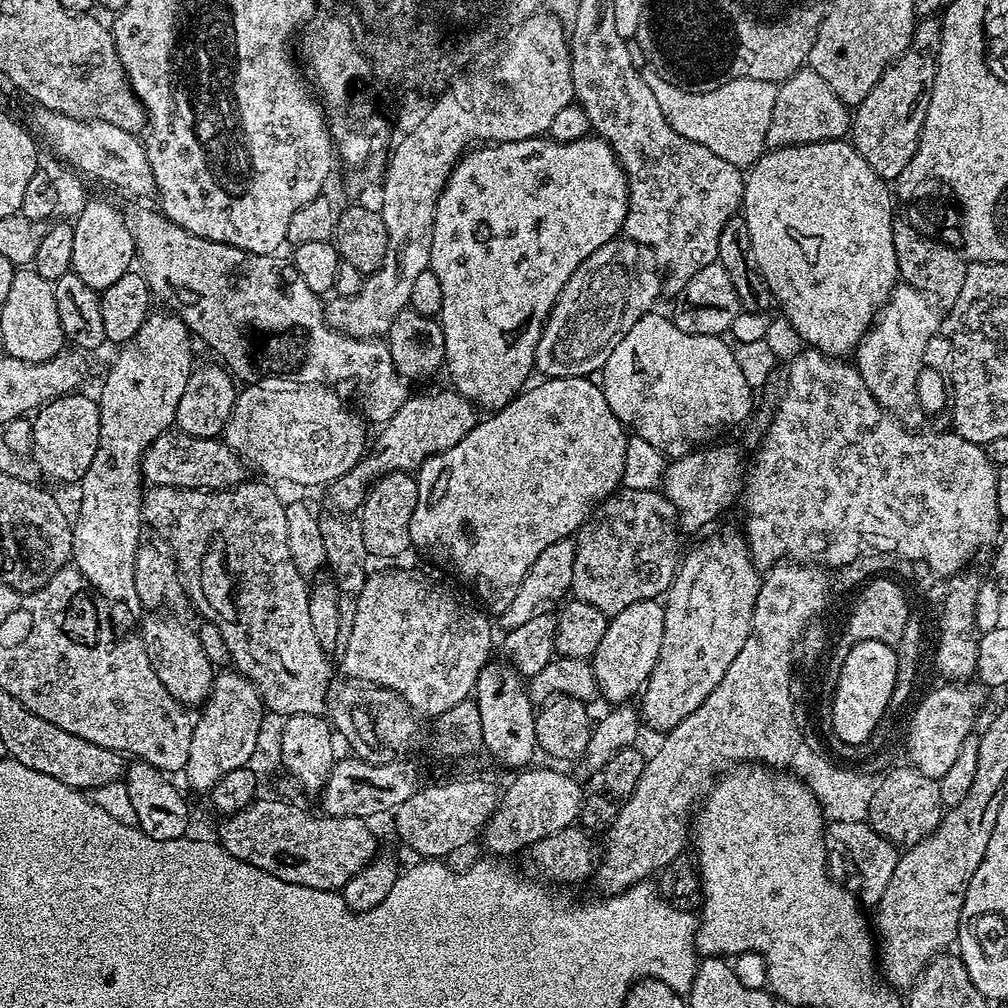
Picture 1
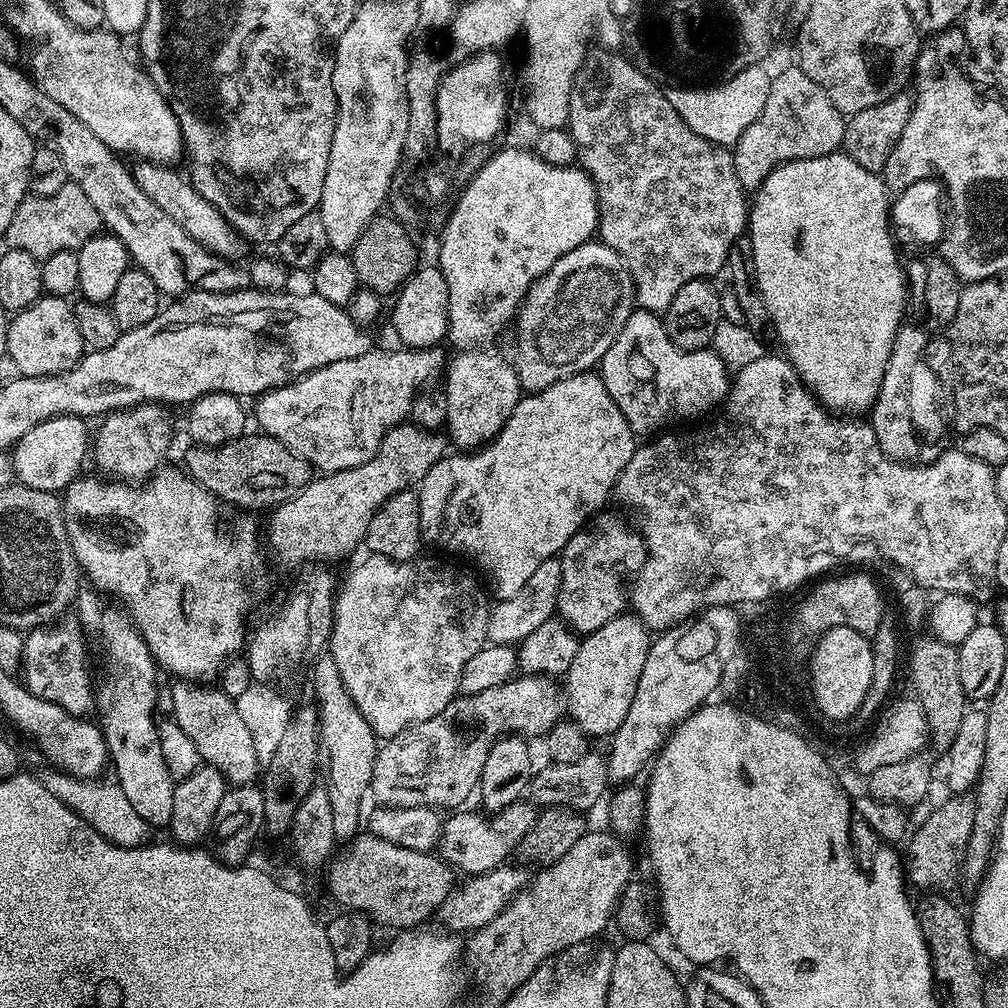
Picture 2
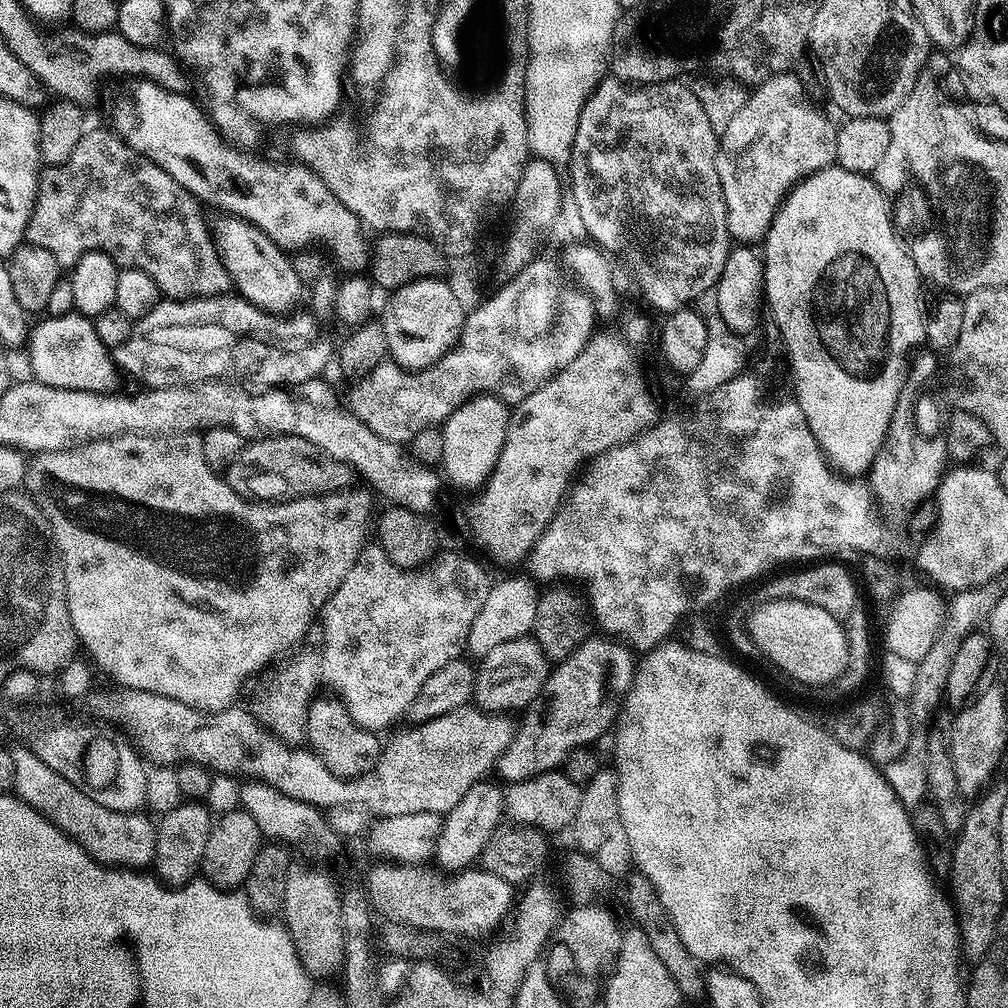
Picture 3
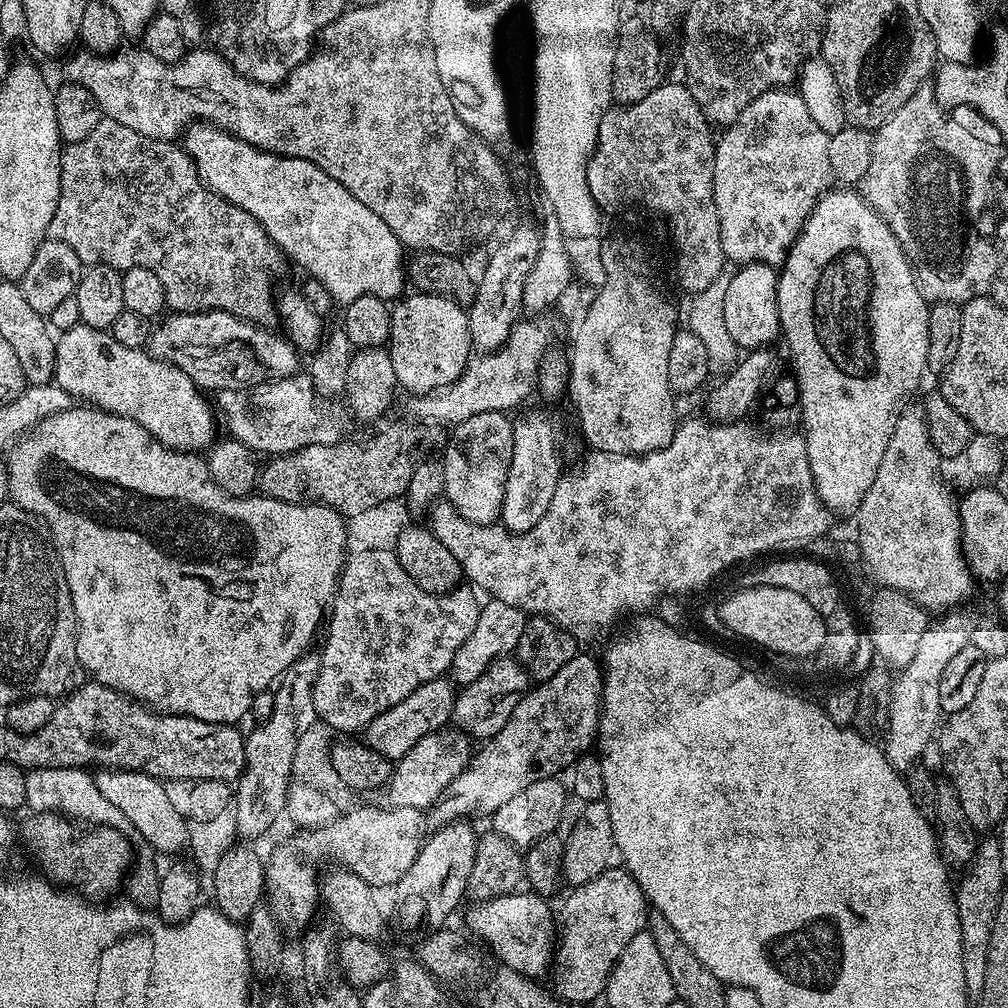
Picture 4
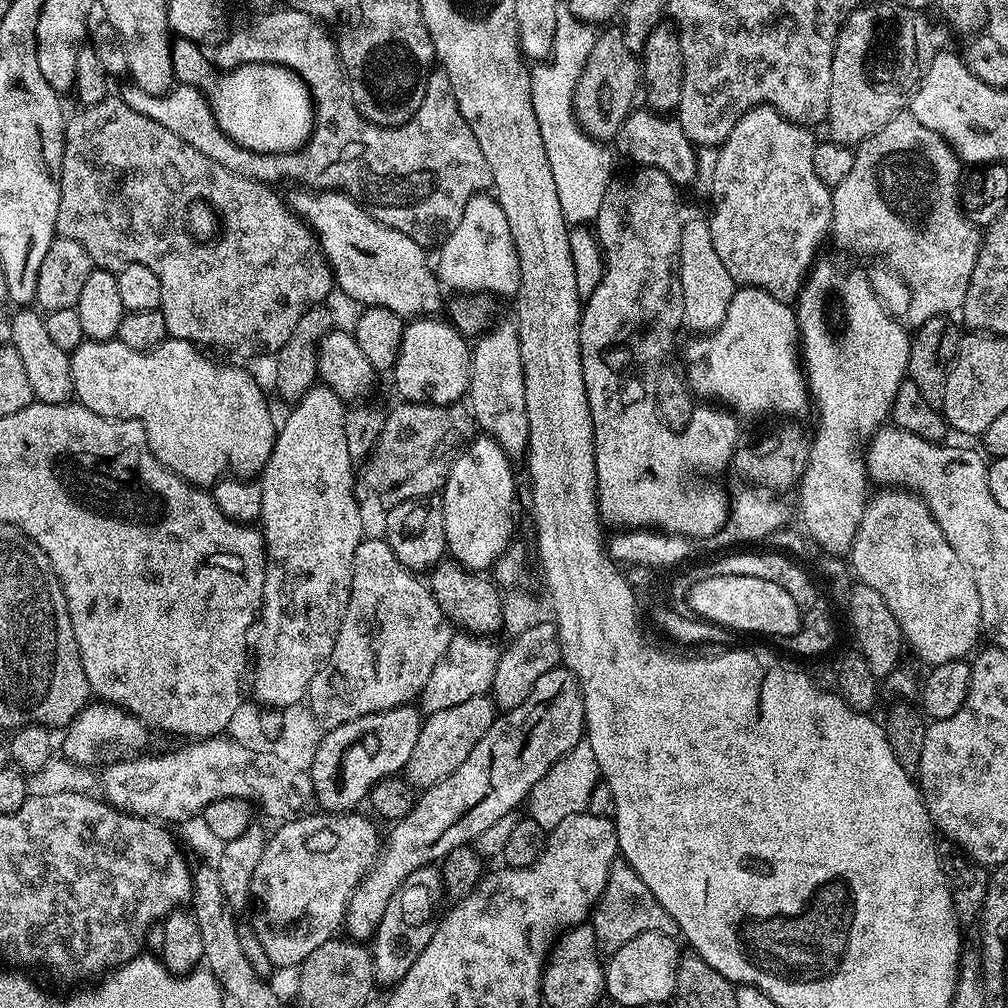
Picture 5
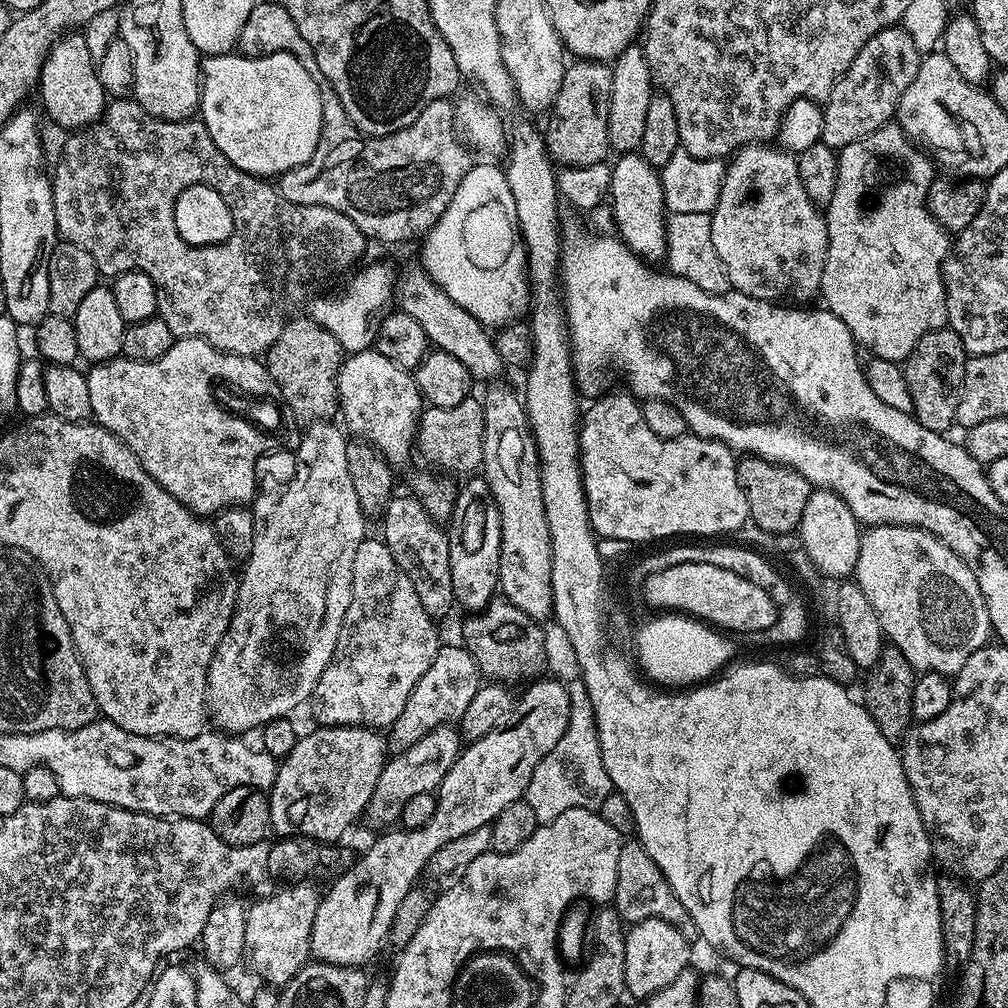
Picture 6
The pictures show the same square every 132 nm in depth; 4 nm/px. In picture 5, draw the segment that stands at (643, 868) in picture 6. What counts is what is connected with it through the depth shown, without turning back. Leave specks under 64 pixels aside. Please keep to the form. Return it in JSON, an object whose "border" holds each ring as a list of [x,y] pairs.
{"border":[[[622,858],[616,859],[610,866],[606,886],[590,913],[590,923],[604,954],[618,951],[630,942],[630,938],[638,938],[638,934],[643,932],[661,932],[671,937],[678,932],[674,918],[670,918],[658,898],[650,894],[650,886],[646,886],[646,882],[642,882],[642,878],[638,878],[638,874]]]}

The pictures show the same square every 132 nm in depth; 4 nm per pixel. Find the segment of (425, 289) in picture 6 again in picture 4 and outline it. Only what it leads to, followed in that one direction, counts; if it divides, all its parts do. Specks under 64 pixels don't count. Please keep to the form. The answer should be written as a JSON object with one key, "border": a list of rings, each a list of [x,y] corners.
{"border":[[[207,122],[193,123],[183,133],[182,147],[195,162],[196,172],[203,184],[256,219],[291,263],[293,260],[298,267],[308,271],[311,279],[326,286],[337,305],[347,306],[359,296],[377,296],[392,302],[405,295],[406,249],[394,230],[390,230],[390,226],[386,226],[386,222],[382,222],[370,206],[362,206],[362,202],[358,202],[346,186],[334,182],[326,170],[314,166],[314,162],[263,152],[261,148],[250,146],[245,140]]]}

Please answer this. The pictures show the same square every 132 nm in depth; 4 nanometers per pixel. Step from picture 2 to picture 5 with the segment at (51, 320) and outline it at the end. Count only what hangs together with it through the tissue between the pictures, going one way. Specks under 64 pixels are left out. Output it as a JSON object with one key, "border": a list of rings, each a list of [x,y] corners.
{"border":[[[85,338],[80,345],[74,349],[70,355],[70,370],[72,371],[72,390],[75,399],[82,406],[94,410],[103,416],[109,416],[115,420],[138,420],[146,430],[146,438],[154,458],[162,462],[162,466],[169,468],[171,472],[177,472],[184,480],[197,486],[211,486],[217,480],[231,474],[236,478],[252,478],[263,472],[266,462],[272,453],[272,447],[276,441],[278,431],[277,421],[272,421],[272,412],[268,409],[268,404],[264,401],[264,396],[260,393],[260,388],[243,372],[240,368],[231,368],[228,364],[215,364],[212,360],[207,360],[203,356],[201,349],[193,344],[191,340],[173,340],[171,338],[152,348],[149,352],[139,352],[130,350],[130,346],[123,344],[121,340],[115,338],[111,340],[90,340]]]}

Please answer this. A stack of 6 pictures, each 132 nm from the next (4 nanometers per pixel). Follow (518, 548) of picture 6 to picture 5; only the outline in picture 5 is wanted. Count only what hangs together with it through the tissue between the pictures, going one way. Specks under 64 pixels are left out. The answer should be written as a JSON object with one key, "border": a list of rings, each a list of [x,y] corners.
{"border":[[[497,319],[492,327],[471,345],[472,369],[468,383],[467,403],[475,423],[494,437],[509,458],[523,457],[528,451],[526,418],[526,382],[522,366],[520,335],[511,319]]]}

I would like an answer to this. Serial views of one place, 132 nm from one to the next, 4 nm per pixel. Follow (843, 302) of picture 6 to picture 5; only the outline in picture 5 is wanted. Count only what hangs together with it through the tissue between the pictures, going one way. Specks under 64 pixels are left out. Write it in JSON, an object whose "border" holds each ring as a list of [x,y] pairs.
{"border":[[[907,111],[900,112],[894,118],[890,118],[890,122],[886,122],[886,126],[882,126],[882,130],[870,134],[870,138],[866,138],[861,144],[855,145],[854,151],[856,157],[850,174],[846,174],[846,178],[842,178],[842,182],[838,182],[838,186],[832,189],[831,239],[836,239],[842,247],[849,248],[852,252],[861,252],[864,256],[885,256],[896,267],[897,274],[908,283],[908,292],[912,295],[908,300],[909,321],[907,320],[907,323],[909,325],[919,326],[935,316],[955,313],[955,308],[956,311],[963,309],[966,290],[970,286],[970,274],[974,274],[974,266],[980,253],[982,232],[964,215],[961,188],[962,171],[960,172],[962,161],[957,156],[956,151],[942,137],[934,134],[934,130],[926,130],[926,126],[922,126],[922,122],[918,122],[918,118],[914,118]]]}

